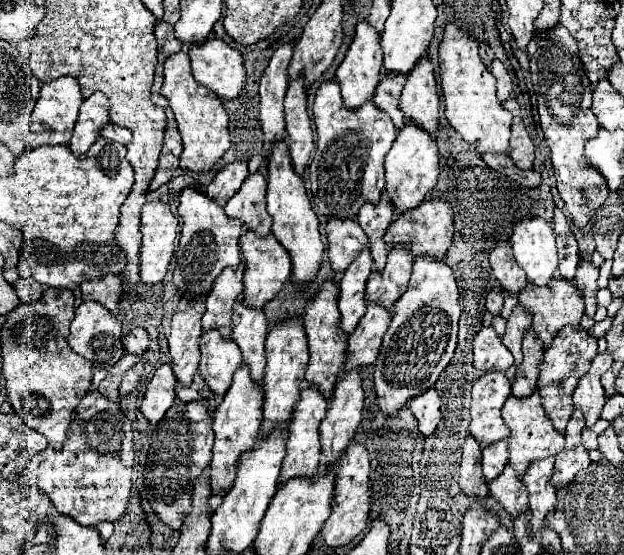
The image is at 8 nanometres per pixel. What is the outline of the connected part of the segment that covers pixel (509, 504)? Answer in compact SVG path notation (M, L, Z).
M506 466L500 478L492 480L488 484L490 496L512 516L520 516L528 512L528 494L524 490L524 484L516 474L512 474L512 466Z

